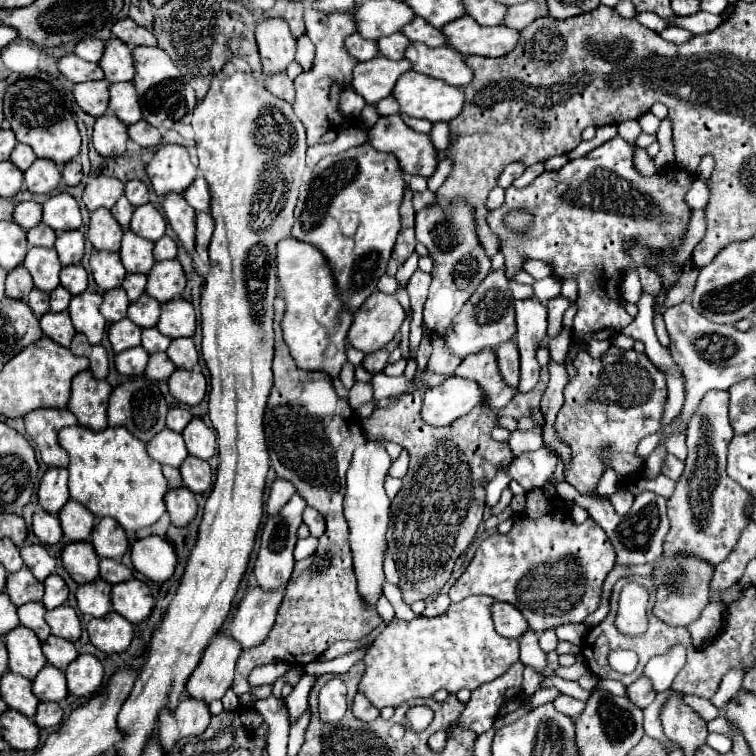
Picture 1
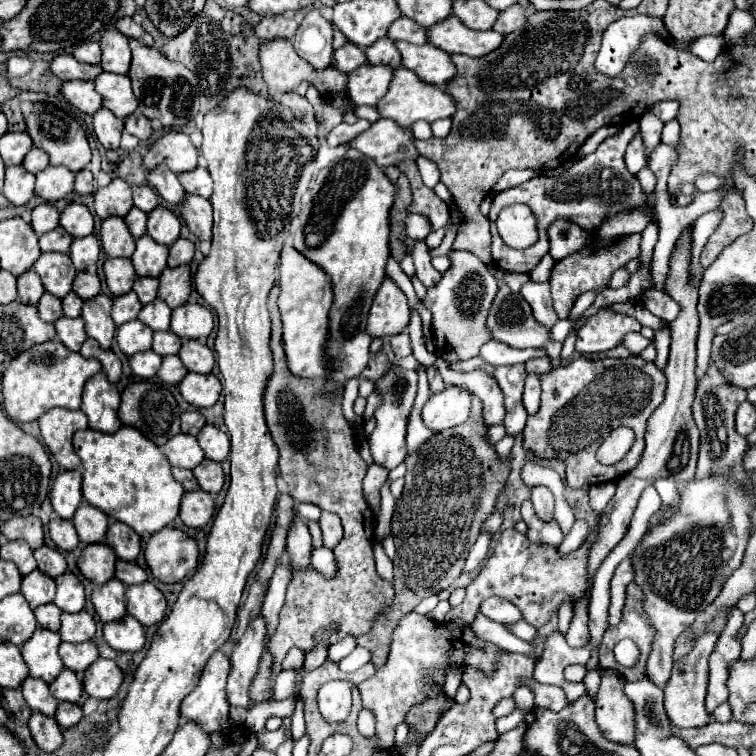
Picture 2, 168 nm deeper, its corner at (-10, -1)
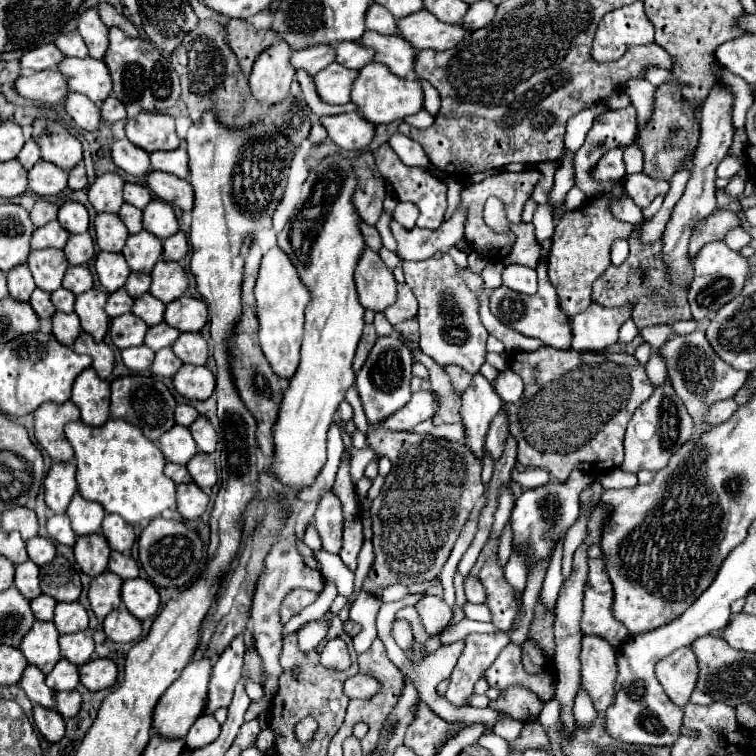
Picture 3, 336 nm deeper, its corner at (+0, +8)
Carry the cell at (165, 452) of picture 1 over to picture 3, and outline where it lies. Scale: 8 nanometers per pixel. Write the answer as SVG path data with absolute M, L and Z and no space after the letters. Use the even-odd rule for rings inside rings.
M174 425L170 431L166 431L166 435L160 437L158 445L166 461L178 463L178 465L186 465L188 459L198 453L198 447L190 435L190 429L182 425Z

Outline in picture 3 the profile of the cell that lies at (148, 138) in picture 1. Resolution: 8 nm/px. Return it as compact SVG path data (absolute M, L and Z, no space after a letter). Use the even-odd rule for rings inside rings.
M108 97L100 105L100 115L102 115L104 121L110 121L112 123L112 121L126 119L126 109L124 109L124 105L116 97Z

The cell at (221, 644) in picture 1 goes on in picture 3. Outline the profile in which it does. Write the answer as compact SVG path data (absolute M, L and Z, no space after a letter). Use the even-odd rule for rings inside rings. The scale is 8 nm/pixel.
M202 657L194 663L190 663L182 675L172 683L172 687L160 697L156 709L154 709L154 719L152 719L152 729L162 735L164 739L184 739L194 721L204 713L206 699L208 699L208 681L212 673L212 663Z

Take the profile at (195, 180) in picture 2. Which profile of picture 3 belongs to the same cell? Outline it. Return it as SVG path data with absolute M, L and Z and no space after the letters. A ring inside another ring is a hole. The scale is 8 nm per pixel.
M178 147L174 151L154 151L154 153L150 153L150 165L152 165L152 169L172 173L180 179L188 177L188 155L186 155L184 147Z

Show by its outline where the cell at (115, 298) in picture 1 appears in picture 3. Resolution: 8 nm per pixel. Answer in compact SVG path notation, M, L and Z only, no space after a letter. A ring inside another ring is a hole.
M118 289L114 293L108 295L108 303L106 303L106 313L108 317L118 317L118 315L124 315L132 309L132 303L134 299L126 293L126 289Z

